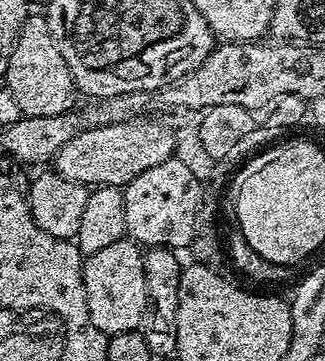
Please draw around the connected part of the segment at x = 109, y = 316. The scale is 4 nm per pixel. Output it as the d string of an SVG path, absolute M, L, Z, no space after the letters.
M124 239L90 254L83 262L83 286L89 307L89 319L97 331L114 335L134 333L143 324L147 292L145 291L144 250L136 242Z

